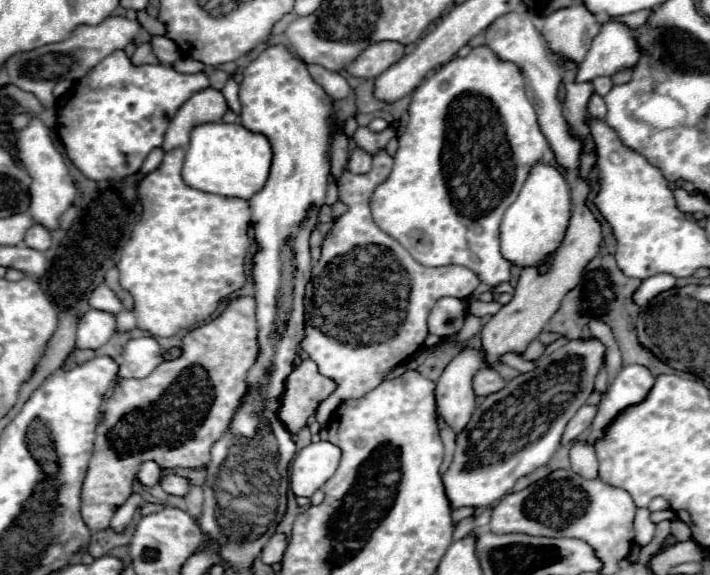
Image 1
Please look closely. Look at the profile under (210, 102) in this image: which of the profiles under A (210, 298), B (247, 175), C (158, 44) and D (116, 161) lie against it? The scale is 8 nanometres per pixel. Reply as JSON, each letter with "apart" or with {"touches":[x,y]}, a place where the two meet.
{"A":{"touches":[175,148]},"B":{"touches":[197,126]},"C":"apart","D":{"touches":[178,110]}}

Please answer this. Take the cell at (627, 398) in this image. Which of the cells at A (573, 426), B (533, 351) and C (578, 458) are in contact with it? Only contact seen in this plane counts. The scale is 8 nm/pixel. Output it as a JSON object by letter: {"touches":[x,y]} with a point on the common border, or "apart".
{"A":{"touches":[593,419]},"B":"apart","C":{"touches":[588,441]}}

